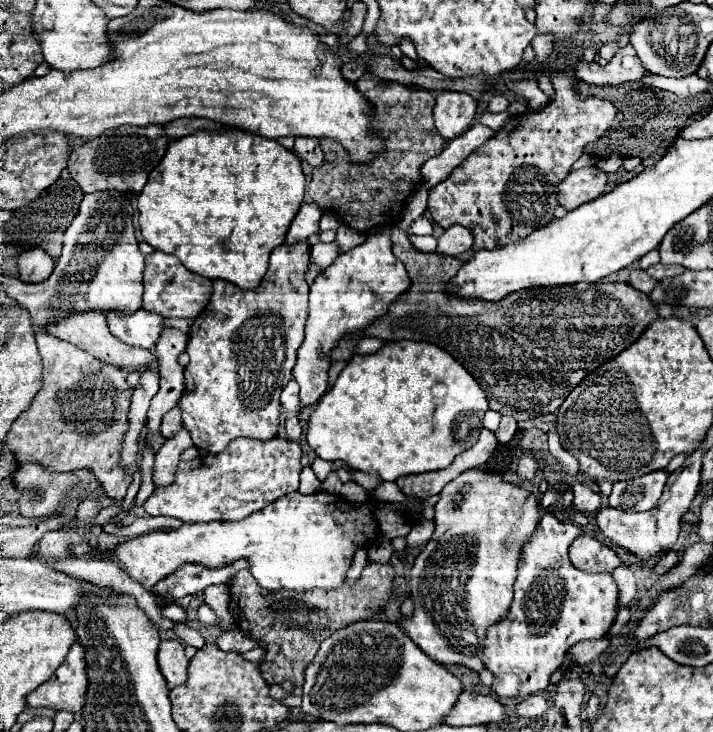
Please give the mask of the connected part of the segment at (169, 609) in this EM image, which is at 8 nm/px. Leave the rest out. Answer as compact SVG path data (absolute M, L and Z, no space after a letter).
M176 604L166 606L166 608L162 610L162 614L164 614L164 617L174 621L188 622L188 617L185 610L182 610L182 608L180 608L180 606L176 606Z

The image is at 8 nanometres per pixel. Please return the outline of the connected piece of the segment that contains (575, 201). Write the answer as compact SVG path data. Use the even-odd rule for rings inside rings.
M580 168L572 170L558 186L558 202L566 210L574 210L602 194L606 186L606 174L598 168Z

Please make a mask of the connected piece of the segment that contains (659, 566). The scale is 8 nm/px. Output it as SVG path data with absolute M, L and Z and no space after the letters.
M670 550L670 552L664 552L664 556L658 558L658 562L656 562L656 566L652 568L652 572L654 572L656 576L662 576L662 574L670 572L676 564L678 564L678 554Z

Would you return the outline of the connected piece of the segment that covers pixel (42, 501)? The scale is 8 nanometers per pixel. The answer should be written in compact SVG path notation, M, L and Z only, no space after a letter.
M38 464L20 466L14 472L16 490L20 492L18 506L22 516L42 518L56 510L56 504L78 482L76 474L52 474L44 472Z

